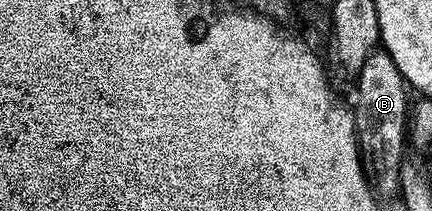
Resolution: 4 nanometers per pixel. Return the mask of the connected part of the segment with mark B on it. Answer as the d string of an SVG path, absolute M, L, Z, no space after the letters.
M376 48L370 52L355 74L355 79L357 106L355 105L353 110L353 119L357 125L357 144L361 147L361 161L372 185L382 195L396 195L401 185L401 163L407 158L405 146L407 150L407 123L411 113L410 87L399 72L395 60L391 60L384 48Z

